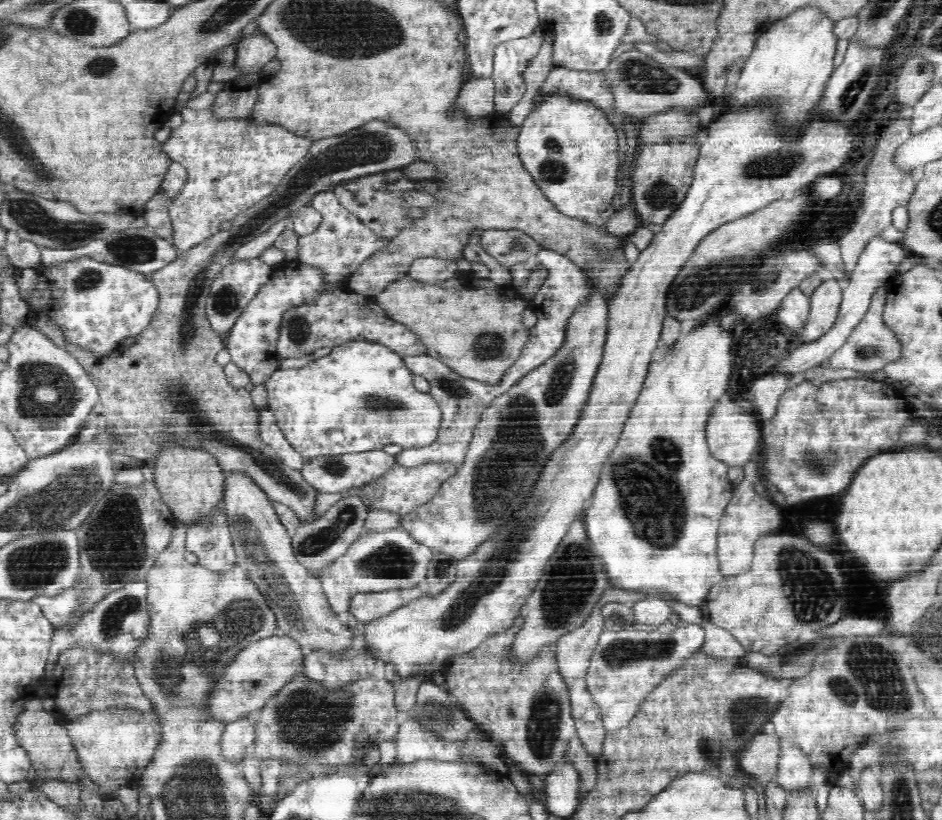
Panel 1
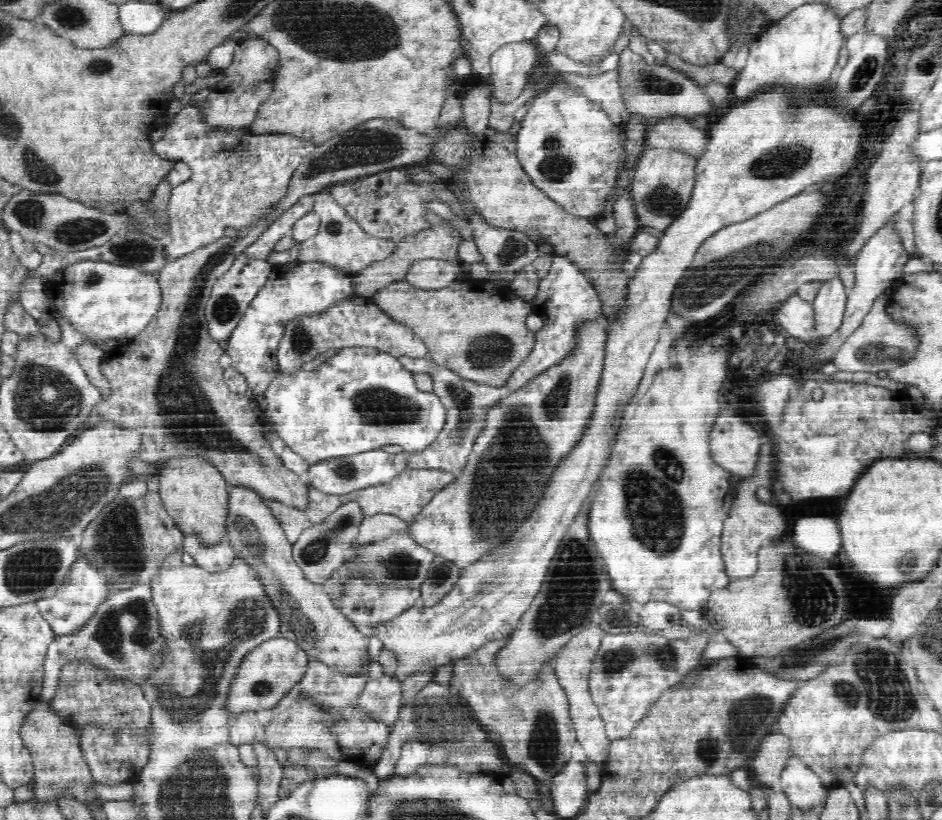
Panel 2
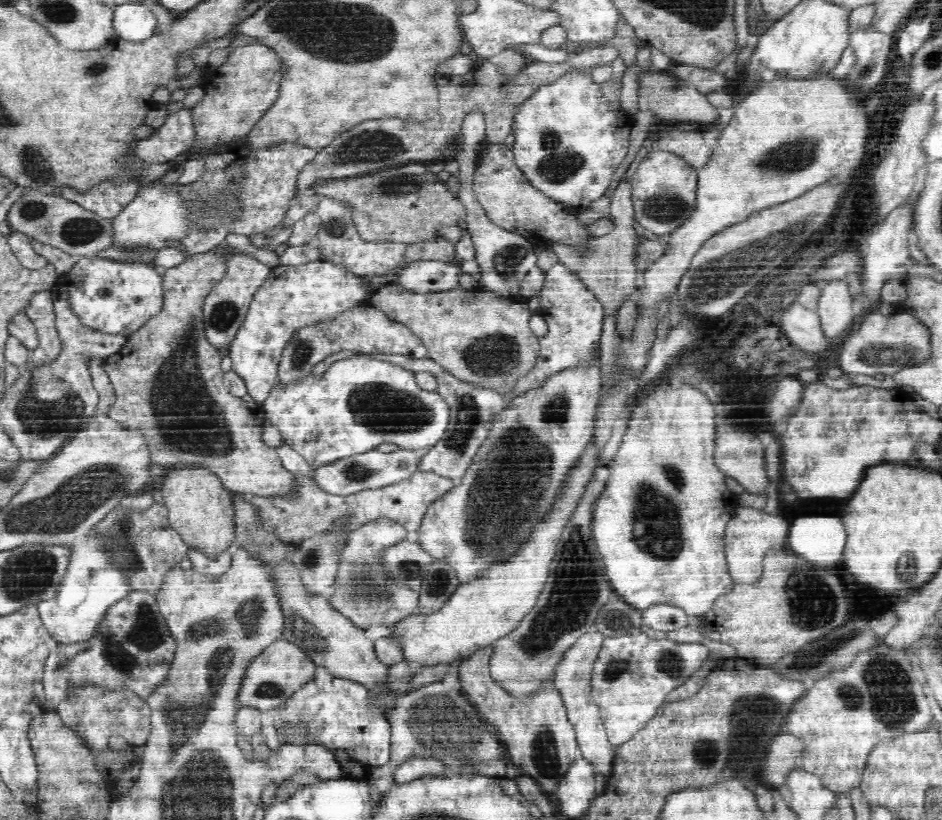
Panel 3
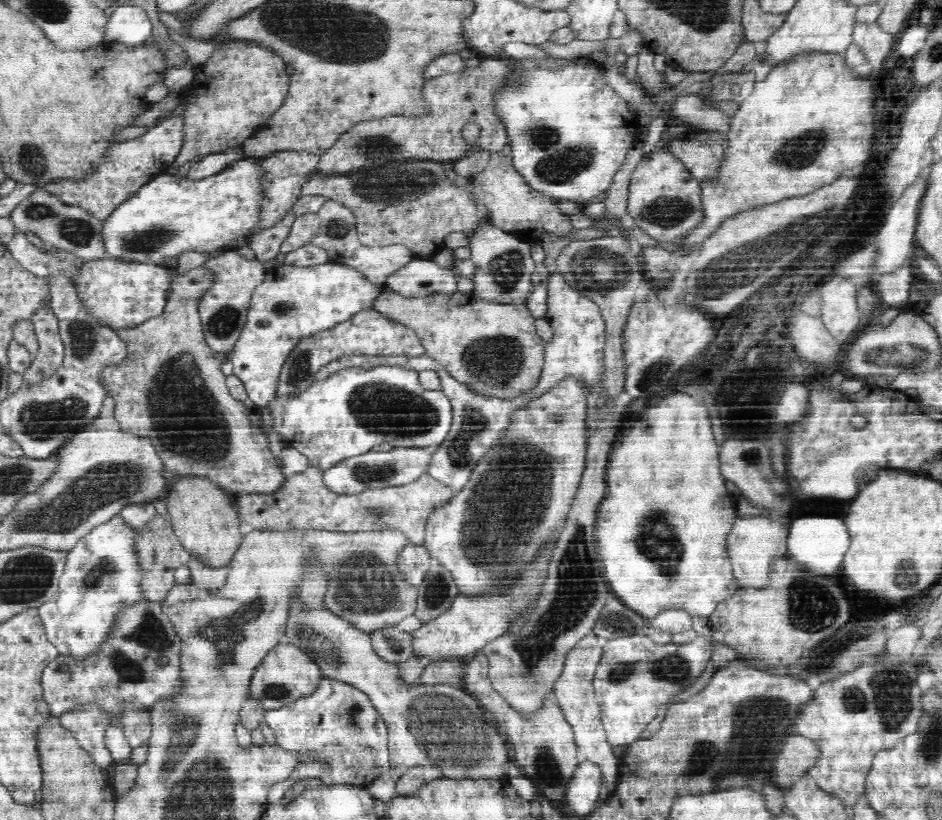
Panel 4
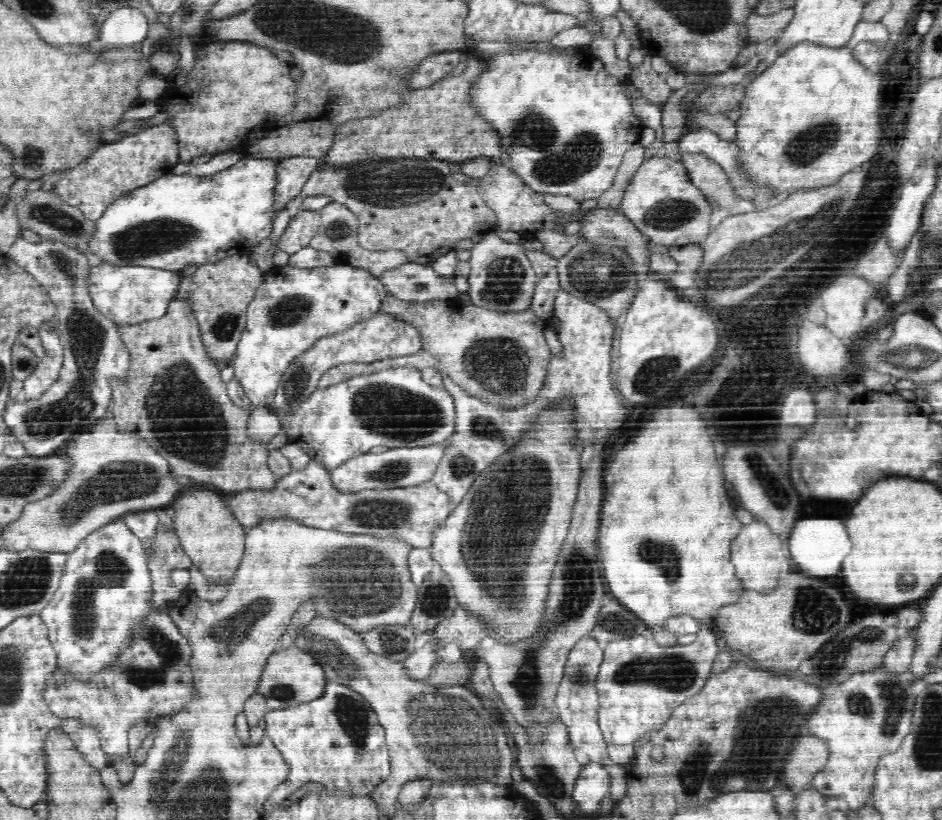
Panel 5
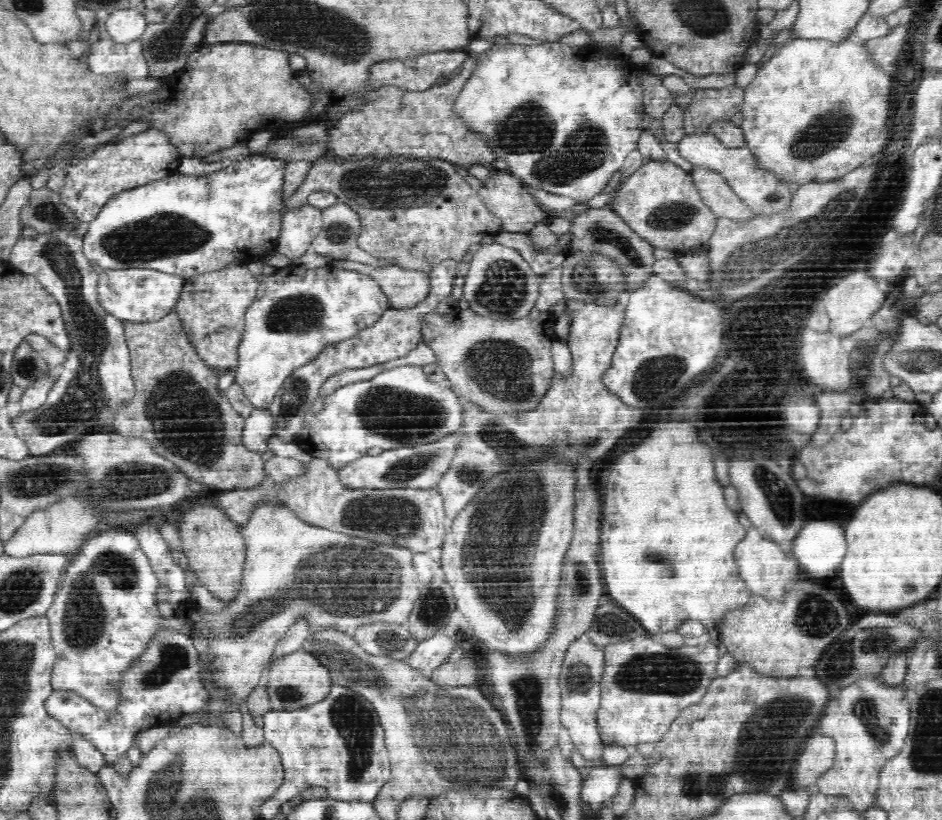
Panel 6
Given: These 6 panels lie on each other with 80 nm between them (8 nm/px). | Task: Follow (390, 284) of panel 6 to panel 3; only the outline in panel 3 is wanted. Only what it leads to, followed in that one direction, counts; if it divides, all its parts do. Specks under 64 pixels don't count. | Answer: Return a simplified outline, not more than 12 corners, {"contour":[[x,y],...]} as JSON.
{"contour":[[456,259],[417,260],[396,280],[422,294],[458,286],[462,273]]}

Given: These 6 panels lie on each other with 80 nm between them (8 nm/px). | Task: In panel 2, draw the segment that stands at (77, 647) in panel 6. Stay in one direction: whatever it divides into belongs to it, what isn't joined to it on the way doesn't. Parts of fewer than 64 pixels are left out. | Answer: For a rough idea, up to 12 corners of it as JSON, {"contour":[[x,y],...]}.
{"contour":[[73,562],[69,580],[35,604],[55,636],[74,634],[114,591]]}

